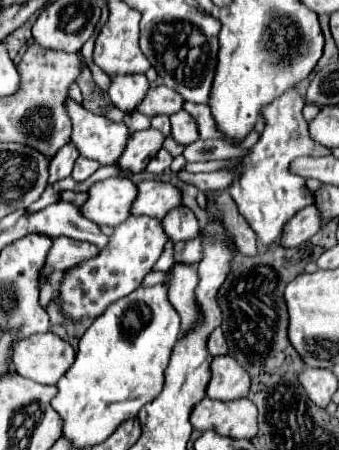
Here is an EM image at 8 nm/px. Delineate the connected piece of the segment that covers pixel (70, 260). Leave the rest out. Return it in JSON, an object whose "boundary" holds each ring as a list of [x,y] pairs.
{"boundary":[[[56,238],[48,258],[46,258],[46,266],[42,268],[42,272],[52,272],[52,270],[66,270],[74,264],[80,264],[82,260],[90,260],[94,258],[98,252],[98,248],[90,242],[82,242],[82,240],[70,240],[70,238]]]}

